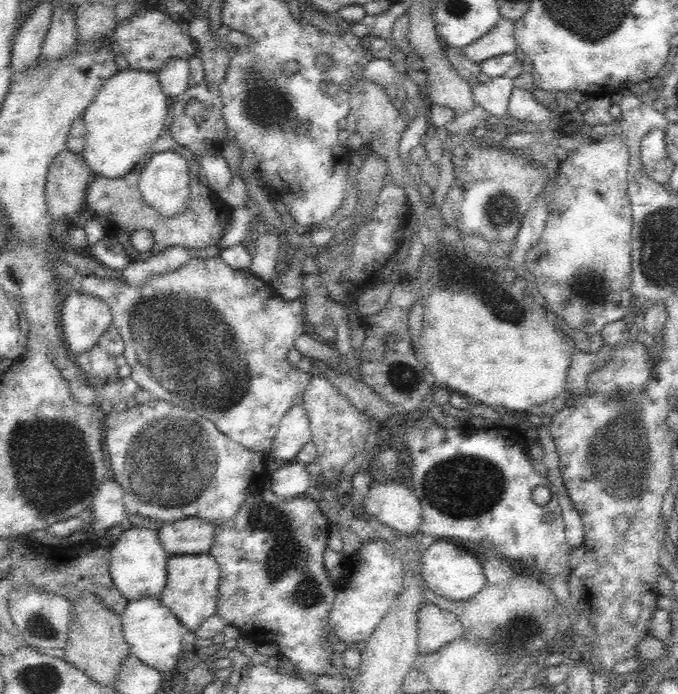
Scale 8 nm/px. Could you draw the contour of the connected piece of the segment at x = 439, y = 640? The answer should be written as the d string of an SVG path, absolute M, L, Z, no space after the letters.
M424 603L418 612L417 652L426 656L440 650L455 638L462 637L464 629L460 619L452 612L444 610L435 604Z

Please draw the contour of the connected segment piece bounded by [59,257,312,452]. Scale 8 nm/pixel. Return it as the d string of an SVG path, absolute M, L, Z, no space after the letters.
M197 257L138 287L82 273L66 283L59 282L59 286L62 296L66 292L78 292L108 303L111 320L124 343L123 355L131 368L130 377L140 389L148 390L153 398L168 400L182 408L194 406L200 416L206 416L220 432L244 448L256 452L268 450L286 412L302 402L312 377L292 366L287 357L296 338L304 333L304 306L298 299L282 299L254 273L232 269L219 257Z

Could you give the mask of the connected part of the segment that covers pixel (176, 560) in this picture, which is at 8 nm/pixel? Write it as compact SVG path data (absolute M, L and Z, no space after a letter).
M209 554L174 555L168 560L168 580L157 596L169 612L178 617L180 624L195 632L210 616L216 614L216 597L220 567Z

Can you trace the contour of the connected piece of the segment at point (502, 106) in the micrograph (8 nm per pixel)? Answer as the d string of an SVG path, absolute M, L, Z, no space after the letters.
M507 74L492 78L486 83L471 84L473 101L479 104L486 112L499 117L508 112L509 98L515 89L514 79Z

